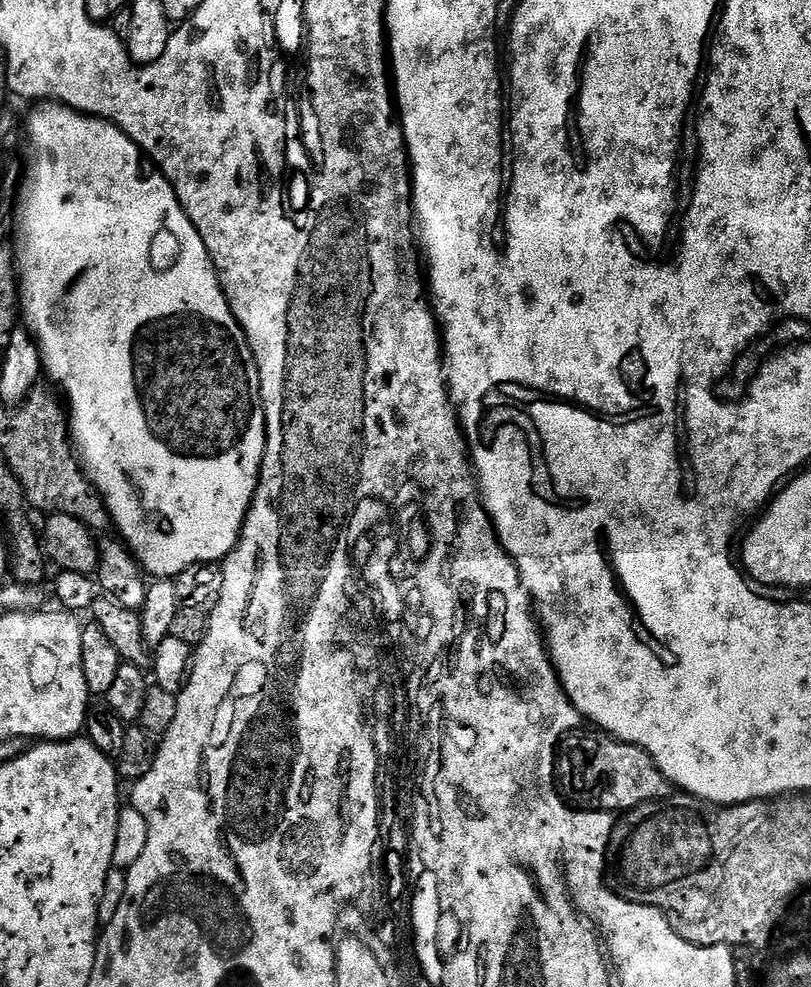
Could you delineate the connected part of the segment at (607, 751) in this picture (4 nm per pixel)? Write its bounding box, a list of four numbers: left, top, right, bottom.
[554,730,669,814]

